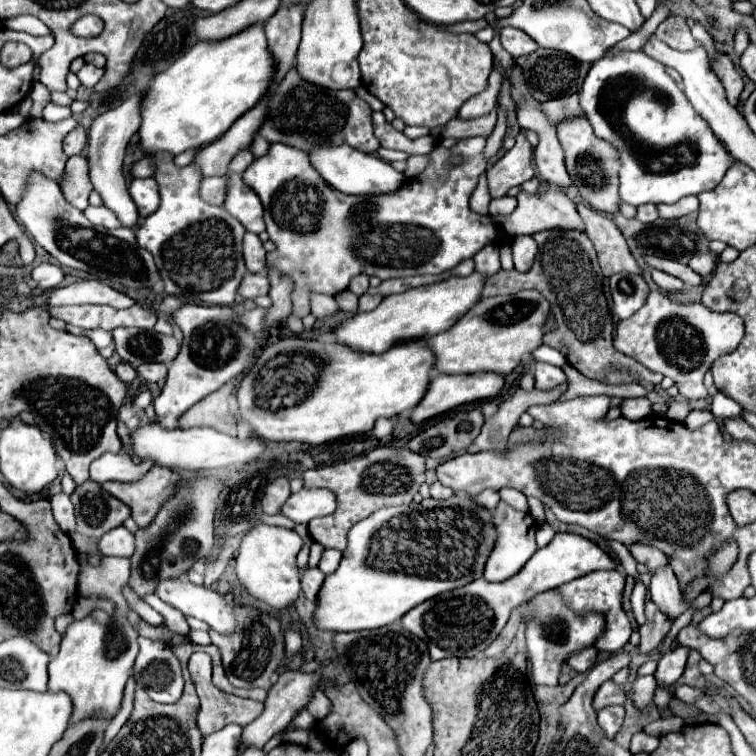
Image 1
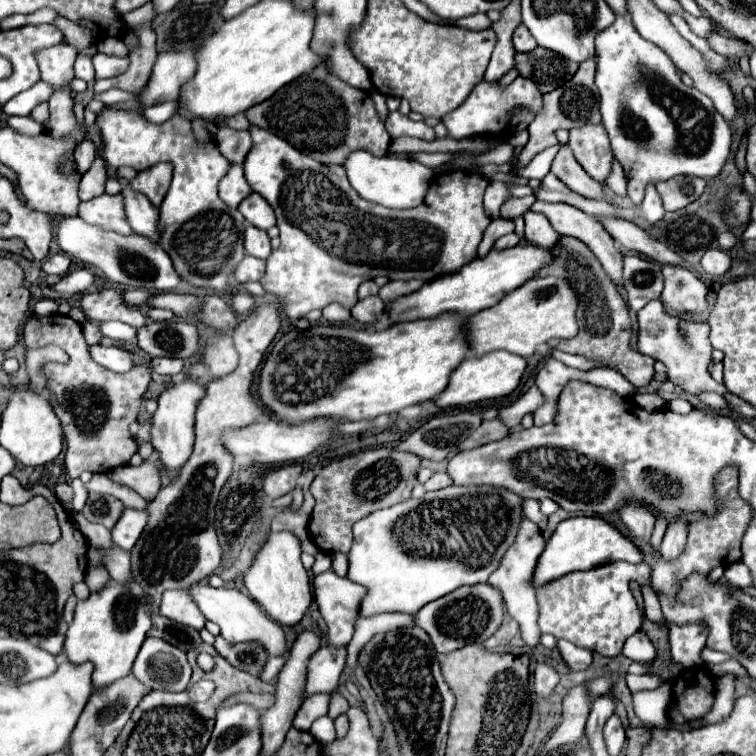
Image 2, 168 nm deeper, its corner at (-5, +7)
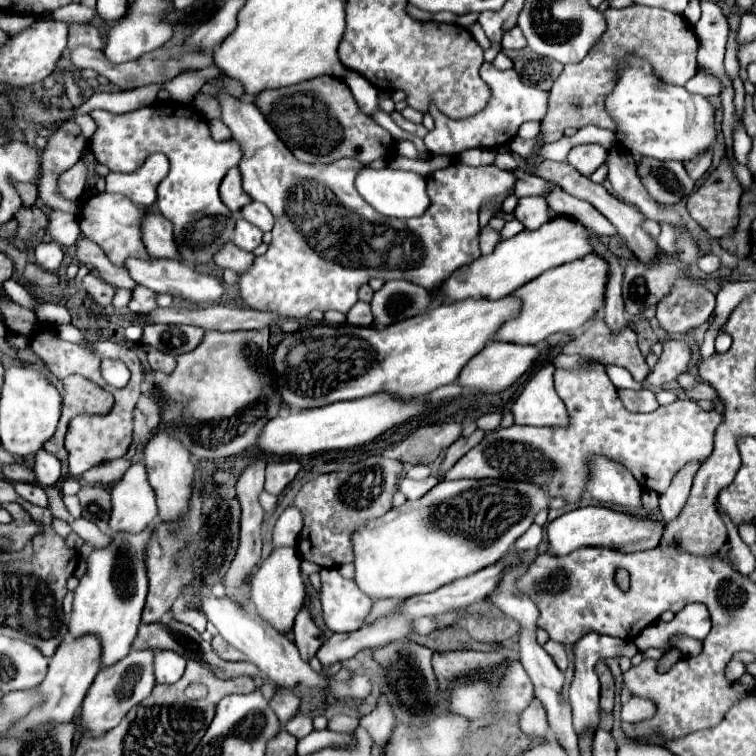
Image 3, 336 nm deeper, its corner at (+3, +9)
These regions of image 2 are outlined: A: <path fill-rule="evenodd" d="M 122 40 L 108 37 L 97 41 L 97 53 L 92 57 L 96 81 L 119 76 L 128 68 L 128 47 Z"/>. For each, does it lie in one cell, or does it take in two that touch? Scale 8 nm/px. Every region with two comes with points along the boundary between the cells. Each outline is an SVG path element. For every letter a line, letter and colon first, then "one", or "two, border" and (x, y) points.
A: two, border (97, 52), (112, 55), (126, 57)

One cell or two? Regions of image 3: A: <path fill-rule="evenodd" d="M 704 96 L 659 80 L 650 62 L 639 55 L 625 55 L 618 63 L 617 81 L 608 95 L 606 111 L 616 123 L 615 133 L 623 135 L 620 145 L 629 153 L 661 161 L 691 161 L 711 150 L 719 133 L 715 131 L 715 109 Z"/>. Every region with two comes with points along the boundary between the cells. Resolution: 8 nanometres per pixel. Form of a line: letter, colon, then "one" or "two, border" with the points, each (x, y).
A: one

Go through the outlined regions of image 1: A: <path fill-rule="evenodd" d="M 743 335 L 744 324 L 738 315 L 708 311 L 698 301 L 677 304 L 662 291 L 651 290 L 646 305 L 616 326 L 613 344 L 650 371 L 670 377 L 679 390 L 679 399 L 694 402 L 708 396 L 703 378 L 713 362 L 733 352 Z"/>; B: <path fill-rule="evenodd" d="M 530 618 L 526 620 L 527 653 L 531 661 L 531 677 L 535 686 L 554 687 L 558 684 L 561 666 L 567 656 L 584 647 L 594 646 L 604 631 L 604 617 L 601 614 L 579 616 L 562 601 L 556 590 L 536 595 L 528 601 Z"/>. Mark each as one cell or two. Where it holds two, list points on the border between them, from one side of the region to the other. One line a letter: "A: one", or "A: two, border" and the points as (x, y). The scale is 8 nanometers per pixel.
A: one
B: one

